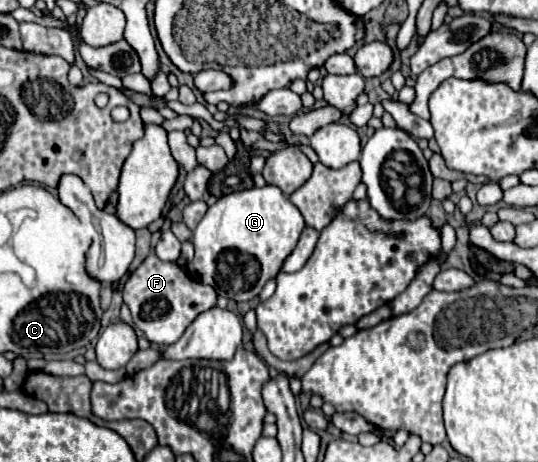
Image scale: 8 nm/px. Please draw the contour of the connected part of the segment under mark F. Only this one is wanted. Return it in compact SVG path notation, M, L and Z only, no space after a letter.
M151 253L131 275L125 285L123 301L131 309L133 323L145 333L145 337L159 347L167 347L175 343L187 325L203 311L215 307L217 293L211 285L195 281L189 273L185 273L175 263L161 261L155 253Z

